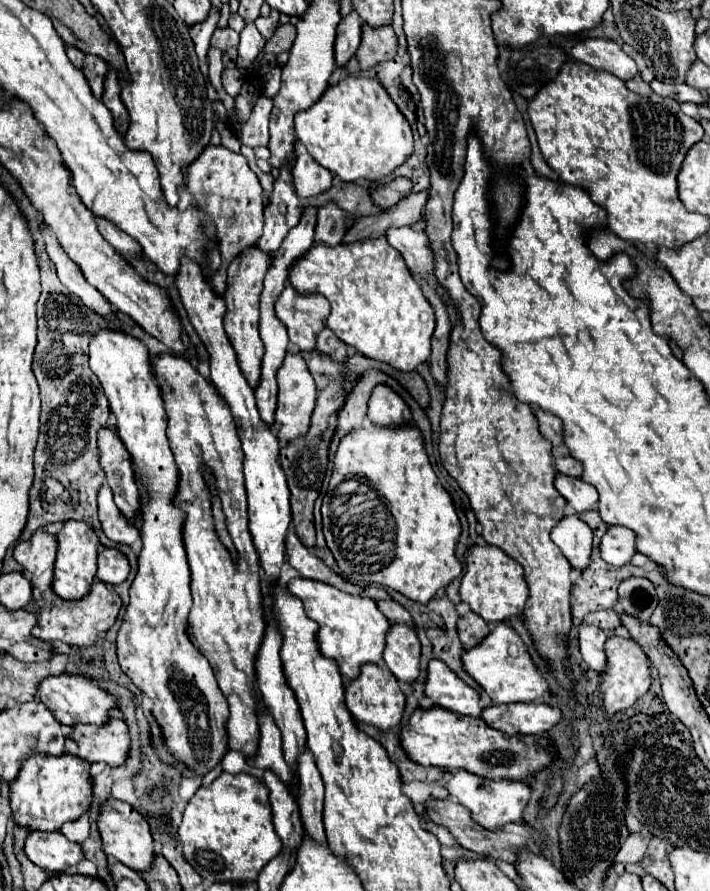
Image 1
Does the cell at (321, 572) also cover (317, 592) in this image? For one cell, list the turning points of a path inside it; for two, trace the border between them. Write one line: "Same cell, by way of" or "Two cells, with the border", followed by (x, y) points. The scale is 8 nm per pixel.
Two cells, with the border (302, 578), (321, 581), (336, 587), (340, 591), (365, 597)

